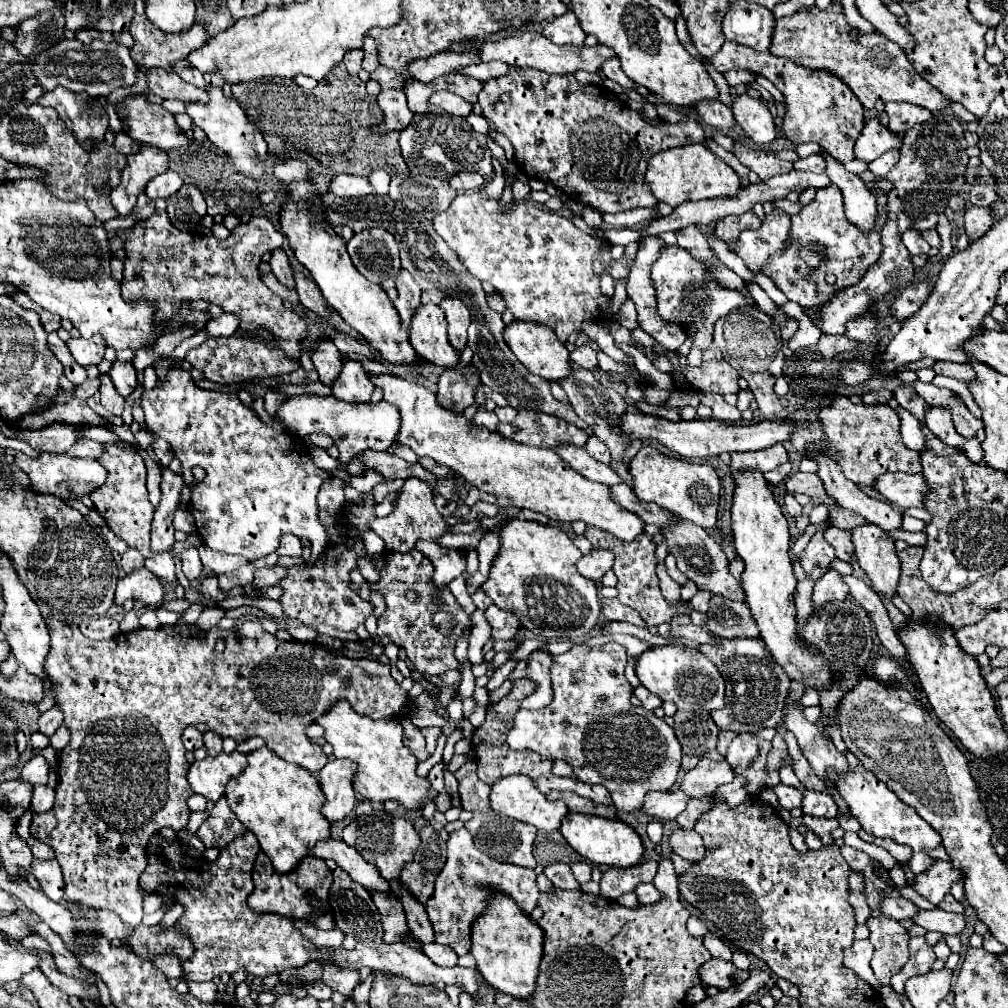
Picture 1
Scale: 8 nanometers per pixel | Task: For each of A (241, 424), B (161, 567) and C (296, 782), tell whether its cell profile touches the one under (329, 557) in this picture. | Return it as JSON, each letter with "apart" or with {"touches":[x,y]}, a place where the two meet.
{"A":{"touches":[318,555]},"B":"apart","C":"apart"}

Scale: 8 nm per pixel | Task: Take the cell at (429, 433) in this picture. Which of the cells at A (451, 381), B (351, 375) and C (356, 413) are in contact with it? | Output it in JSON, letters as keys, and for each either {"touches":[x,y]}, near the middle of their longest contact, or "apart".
{"A":{"touches":[447,407]},"B":{"touches":[369,378]},"C":{"touches":[399,415]}}

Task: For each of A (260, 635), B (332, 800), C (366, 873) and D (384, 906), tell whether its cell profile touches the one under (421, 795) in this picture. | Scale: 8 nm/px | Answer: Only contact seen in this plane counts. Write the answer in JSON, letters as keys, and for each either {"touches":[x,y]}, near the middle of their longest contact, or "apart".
{"A":{"touches":[357,712]},"B":{"touches":[354,775]},"C":"apart","D":"apart"}

